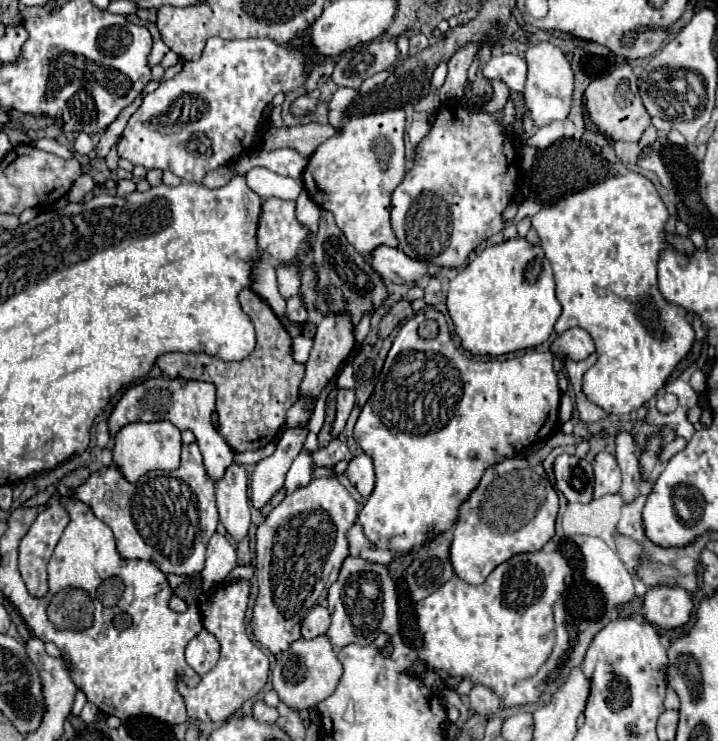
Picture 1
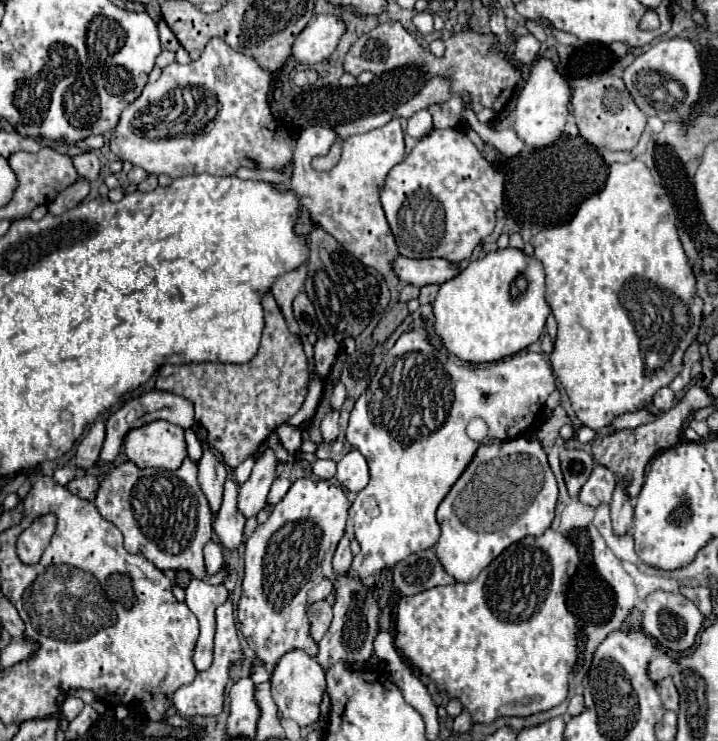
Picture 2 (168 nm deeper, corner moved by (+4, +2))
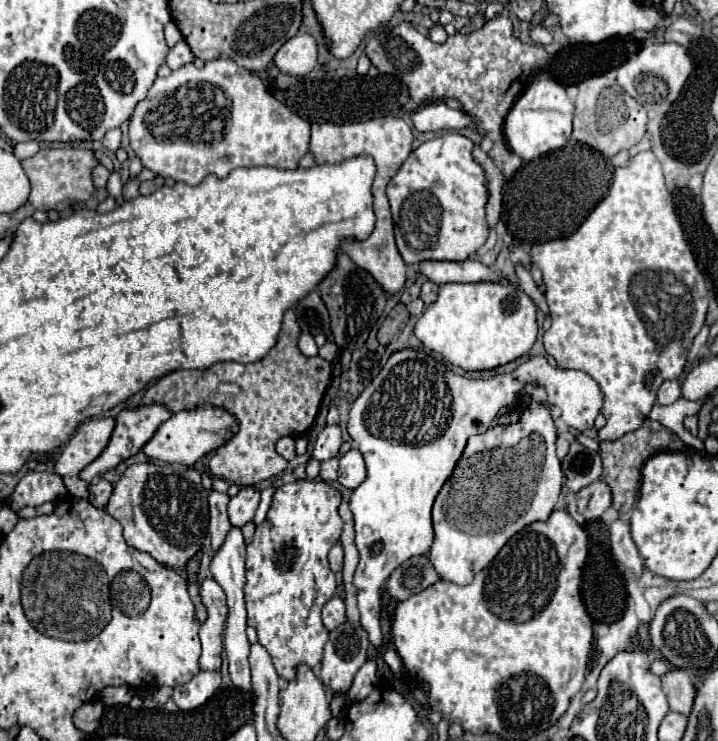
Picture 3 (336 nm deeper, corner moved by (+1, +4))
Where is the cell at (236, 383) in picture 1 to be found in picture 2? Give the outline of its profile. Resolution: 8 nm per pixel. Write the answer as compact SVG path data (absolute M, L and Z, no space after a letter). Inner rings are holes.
M272 294L264 296L264 310L266 310L266 328L262 334L260 350L258 354L246 362L246 364L182 364L182 366L172 366L166 364L158 370L158 380L156 380L156 390L162 392L172 392L176 396L182 396L194 404L194 418L198 424L202 424L208 432L208 446L218 450L222 454L224 464L228 464L232 470L240 466L248 456L256 456L260 444L280 426L284 424L290 416L294 416L306 398L308 390L308 360L302 350L302 344L290 334L288 326L284 332L284 316L274 300Z

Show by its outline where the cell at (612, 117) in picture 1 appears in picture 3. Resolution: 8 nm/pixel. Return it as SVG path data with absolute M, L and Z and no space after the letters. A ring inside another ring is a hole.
M613 74L593 76L579 84L579 94L575 98L575 118L573 118L573 138L603 152L605 156L613 156L619 150L629 150L635 146L647 130L647 110L627 96L623 88L619 88Z

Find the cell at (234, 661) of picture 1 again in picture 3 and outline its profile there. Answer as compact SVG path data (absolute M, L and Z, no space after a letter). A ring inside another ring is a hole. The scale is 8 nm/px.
M201 670L191 682L173 688L173 702L181 710L195 710L203 706L221 688L221 672Z

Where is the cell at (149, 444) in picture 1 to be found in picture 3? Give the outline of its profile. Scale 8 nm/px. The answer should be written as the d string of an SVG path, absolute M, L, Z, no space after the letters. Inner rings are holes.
M199 406L189 412L181 410L173 414L167 422L163 422L153 434L153 438L143 446L143 452L149 460L163 460L169 464L193 466L207 452L219 448L233 432L237 432L237 422L231 414L227 414L223 408Z

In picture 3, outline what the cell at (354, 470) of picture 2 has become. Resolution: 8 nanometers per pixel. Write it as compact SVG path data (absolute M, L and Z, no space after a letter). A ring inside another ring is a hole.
M349 450L339 458L339 484L355 490L367 478L365 460L359 450Z

